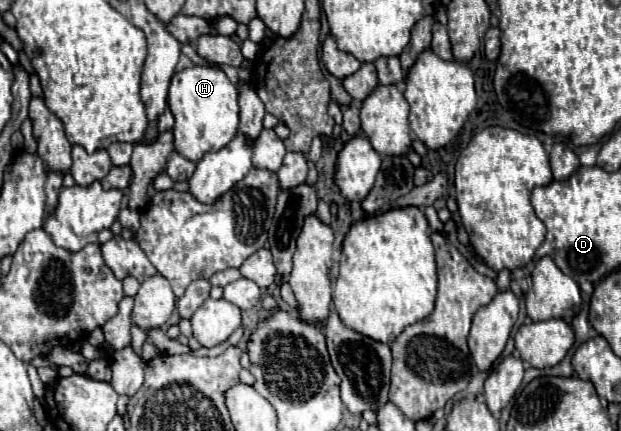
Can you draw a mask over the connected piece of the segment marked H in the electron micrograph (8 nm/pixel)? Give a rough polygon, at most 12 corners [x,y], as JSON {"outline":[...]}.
{"outline":[[219,67],[173,75],[175,151],[199,161],[239,129],[239,91]]}

